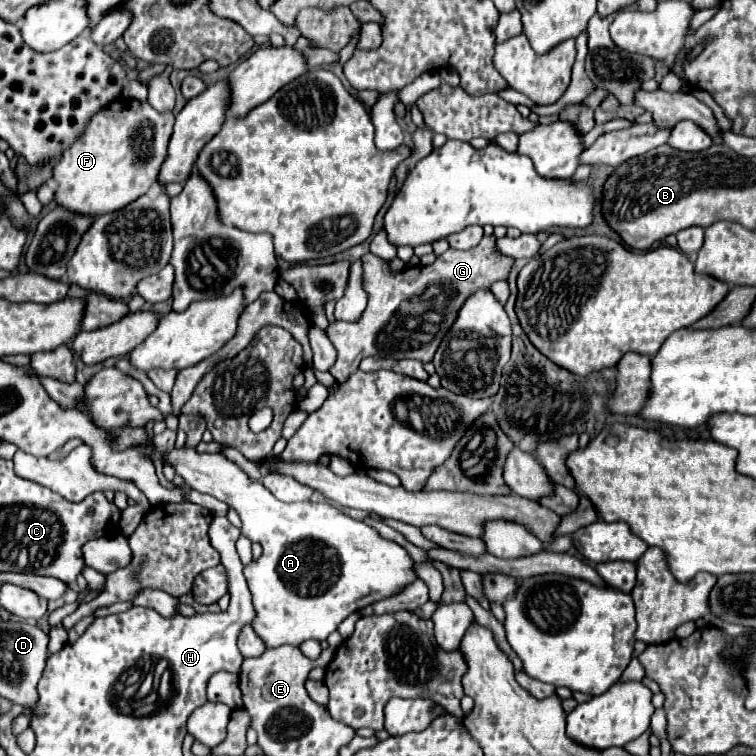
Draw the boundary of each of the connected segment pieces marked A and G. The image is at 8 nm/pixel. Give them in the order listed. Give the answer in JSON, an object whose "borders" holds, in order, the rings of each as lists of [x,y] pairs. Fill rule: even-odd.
{"borders":[[[[120,426],[120,428],[110,428],[106,432],[110,434],[110,446],[114,452],[138,448],[148,460],[160,460],[162,464],[172,466],[176,474],[182,476],[190,488],[210,494],[226,502],[238,512],[242,520],[242,534],[262,546],[262,556],[258,558],[256,564],[248,564],[244,568],[244,576],[252,592],[252,604],[256,610],[252,628],[258,632],[258,636],[266,642],[268,648],[276,648],[282,644],[298,646],[300,642],[308,638],[326,640],[328,634],[334,632],[348,614],[358,612],[378,600],[400,594],[408,584],[412,584],[418,578],[414,570],[414,560],[410,558],[410,554],[400,544],[382,538],[372,526],[342,514],[338,508],[330,504],[280,502],[260,482],[250,480],[246,472],[240,470],[224,454],[206,454],[190,446],[160,452],[156,444],[152,442],[152,438],[148,436],[148,430],[144,426],[138,426],[138,428]]],[[[484,236],[472,250],[446,250],[430,266],[408,266],[392,272],[388,266],[378,266],[378,256],[364,254],[362,260],[362,286],[368,294],[366,310],[356,322],[330,322],[326,334],[338,350],[338,360],[330,373],[338,384],[344,383],[359,368],[364,356],[384,358],[414,358],[430,362],[442,336],[462,306],[462,300],[478,288],[488,288],[494,280],[506,280],[512,268],[508,256],[494,252],[494,236]]]]}

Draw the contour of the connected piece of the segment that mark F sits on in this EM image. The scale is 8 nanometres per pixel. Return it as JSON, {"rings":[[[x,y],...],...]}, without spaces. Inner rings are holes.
{"rings":[[[118,98],[106,108],[102,108],[98,114],[94,114],[90,124],[86,126],[86,132],[62,154],[60,164],[54,166],[54,178],[58,182],[56,202],[74,212],[98,216],[98,214],[108,214],[118,208],[124,208],[138,196],[146,194],[150,184],[156,182],[158,168],[166,156],[168,140],[172,136],[172,126],[174,126],[174,120],[168,122],[170,116],[172,116],[170,112],[160,114],[158,110],[154,110],[148,104],[148,100],[140,102],[140,100],[126,100],[126,98]]]}

